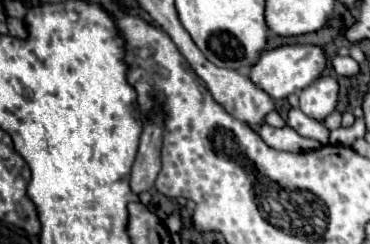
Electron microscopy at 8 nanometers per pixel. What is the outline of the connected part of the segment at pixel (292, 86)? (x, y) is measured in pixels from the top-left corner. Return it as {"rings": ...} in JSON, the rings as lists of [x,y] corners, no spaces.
{"rings":[[[287,44],[287,46],[279,46],[279,48],[263,52],[259,62],[251,68],[249,78],[261,90],[265,90],[271,98],[285,100],[289,94],[299,92],[305,86],[309,86],[313,80],[317,80],[321,76],[321,72],[327,68],[327,60],[329,60],[329,56],[321,46],[315,46],[315,44]]]}

